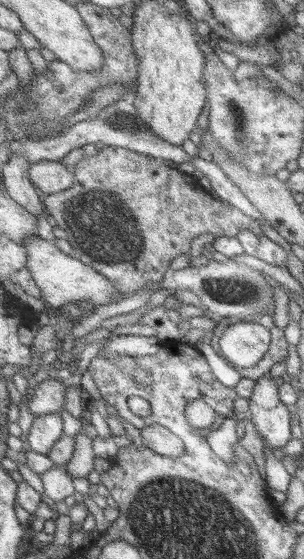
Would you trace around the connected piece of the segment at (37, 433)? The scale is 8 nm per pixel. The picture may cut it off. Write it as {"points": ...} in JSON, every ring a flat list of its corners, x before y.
{"points":[[60,412,46,416,36,416,27,435,31,451,49,455,52,448,64,436,62,427,64,427,64,423,62,423]]}

